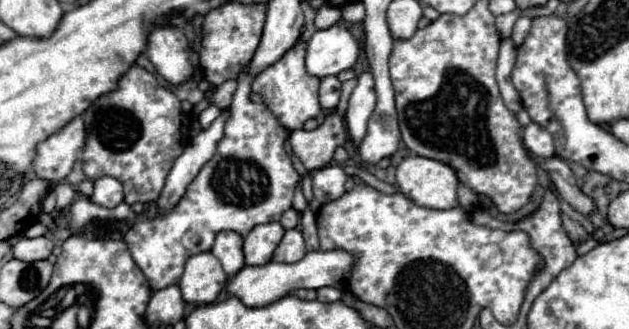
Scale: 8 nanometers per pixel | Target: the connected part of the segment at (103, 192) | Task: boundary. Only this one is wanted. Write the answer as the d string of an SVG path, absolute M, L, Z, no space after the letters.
M101 177L95 179L95 193L91 195L91 199L103 207L117 207L123 201L123 187L117 179L113 177Z

